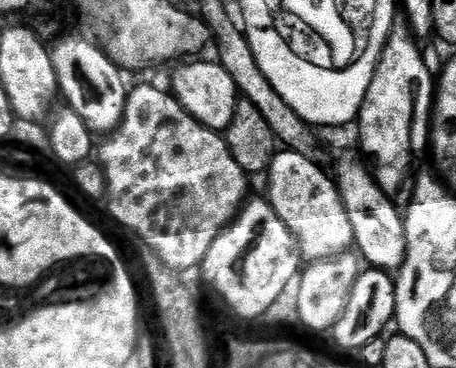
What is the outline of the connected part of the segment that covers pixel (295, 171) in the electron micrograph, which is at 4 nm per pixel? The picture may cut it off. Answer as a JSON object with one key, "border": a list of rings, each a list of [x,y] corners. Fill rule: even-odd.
{"border":[[[283,149],[275,153],[268,171],[268,201],[273,206],[276,216],[284,220],[284,224],[298,241],[301,257],[308,258],[306,260],[311,263],[336,259],[355,245],[352,223],[335,179],[329,173],[326,175],[314,161],[313,157]]]}

